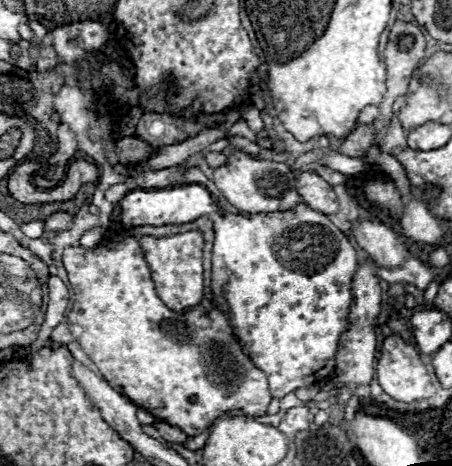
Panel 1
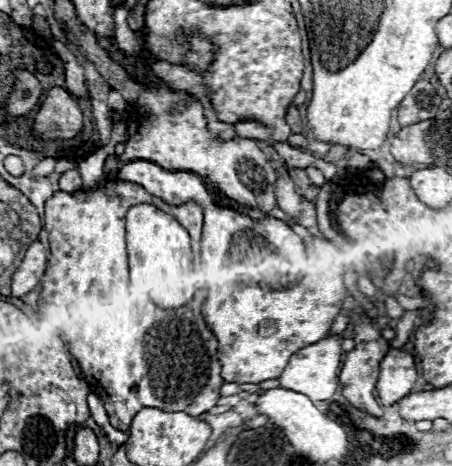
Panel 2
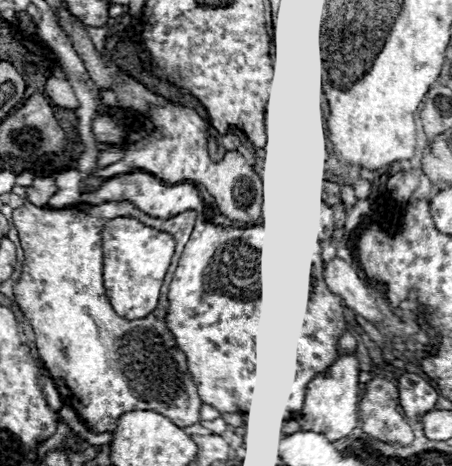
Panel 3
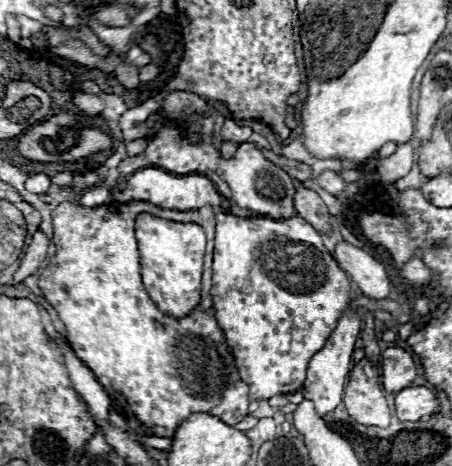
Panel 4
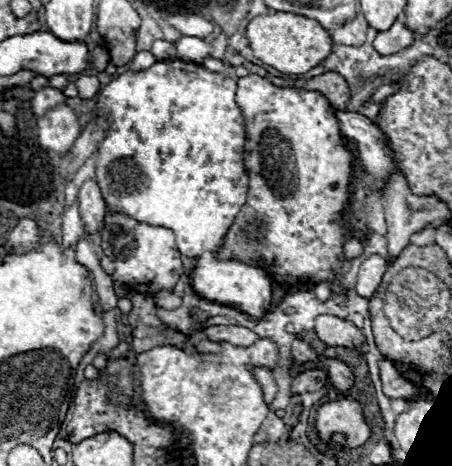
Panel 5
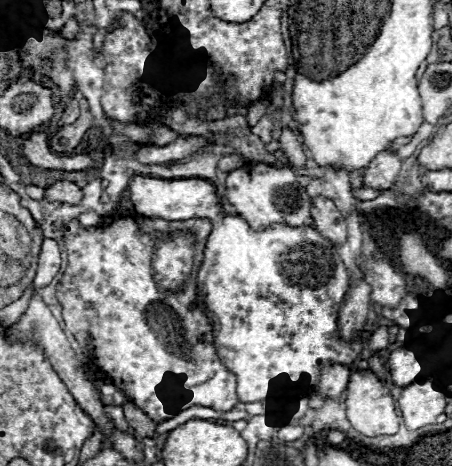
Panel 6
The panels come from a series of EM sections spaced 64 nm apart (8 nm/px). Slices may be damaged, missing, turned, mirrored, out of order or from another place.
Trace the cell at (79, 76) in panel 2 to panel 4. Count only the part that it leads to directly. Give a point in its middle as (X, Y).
(91, 105)

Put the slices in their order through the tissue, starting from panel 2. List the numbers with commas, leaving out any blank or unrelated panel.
2, 3, 4, 1, 6, 5

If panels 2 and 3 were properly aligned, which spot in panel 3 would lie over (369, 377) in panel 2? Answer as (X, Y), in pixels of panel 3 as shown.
(389, 402)

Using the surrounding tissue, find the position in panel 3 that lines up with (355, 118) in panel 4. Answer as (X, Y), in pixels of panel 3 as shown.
(370, 135)

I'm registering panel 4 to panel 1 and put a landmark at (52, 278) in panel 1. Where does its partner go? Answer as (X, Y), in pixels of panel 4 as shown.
(40, 230)

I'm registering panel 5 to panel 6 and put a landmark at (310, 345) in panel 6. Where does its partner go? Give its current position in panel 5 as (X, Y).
(153, 106)

